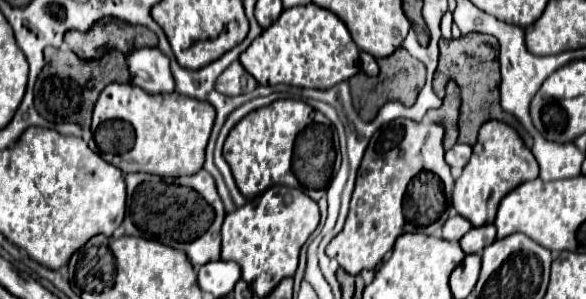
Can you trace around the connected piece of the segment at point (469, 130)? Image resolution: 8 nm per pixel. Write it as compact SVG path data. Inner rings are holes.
M470 33L460 39L452 39L440 43L440 63L434 73L434 91L442 95L448 79L454 79L462 91L462 107L460 107L460 139L466 143L476 141L478 127L488 119L508 119L510 115L500 109L498 101L498 85L500 85L500 67L498 67L498 41L492 35ZM506 115L506 117L504 117Z

